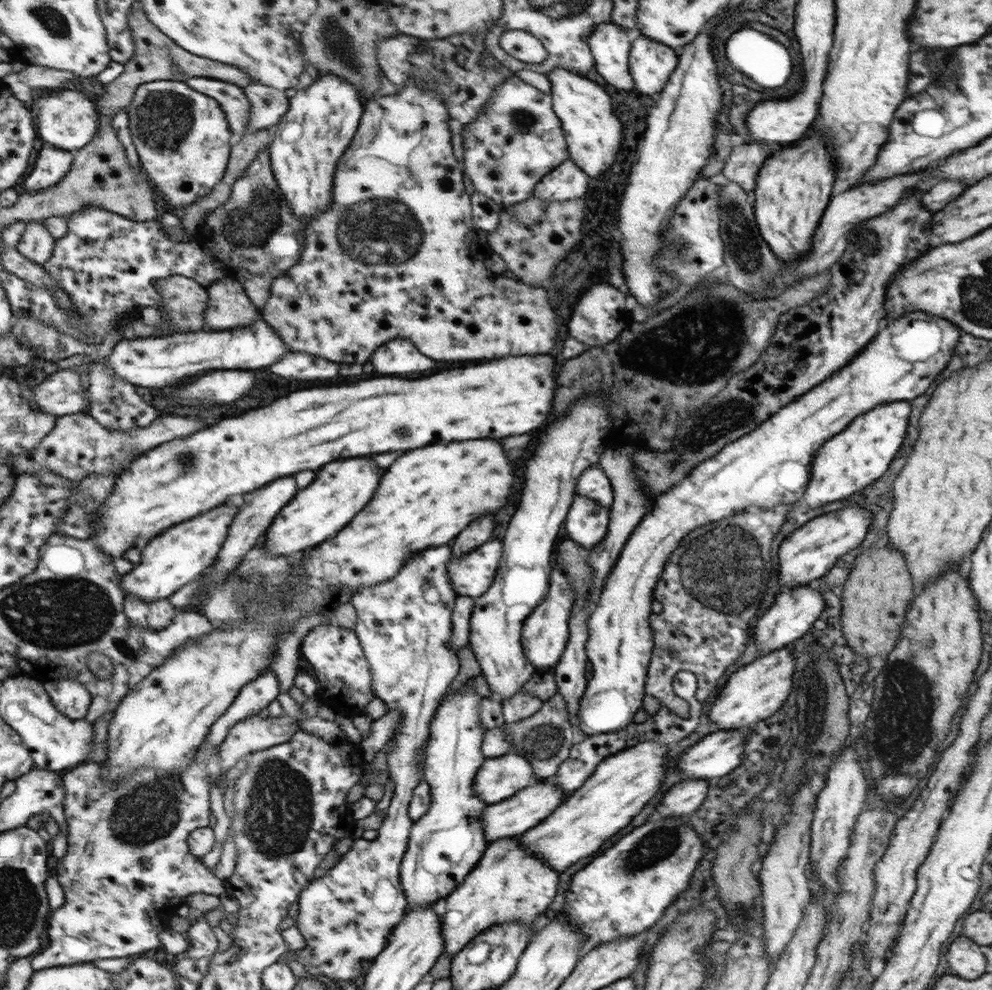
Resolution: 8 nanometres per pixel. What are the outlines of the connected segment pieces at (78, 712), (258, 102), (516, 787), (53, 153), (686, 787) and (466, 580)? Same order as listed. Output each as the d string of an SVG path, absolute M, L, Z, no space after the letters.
M60 678L45 682L56 706L74 720L86 719L94 702L91 689L78 680Z
M254 84L245 88L251 99L251 130L252 132L266 130L283 122L284 115L291 110L291 93L286 90L278 90L267 84Z
M522 753L487 757L474 782L475 792L487 804L502 803L528 785L536 783L531 761Z
M42 143L39 159L25 180L25 191L41 191L59 183L74 167L75 152L58 148L52 143Z
M681 780L664 794L655 812L660 816L686 816L704 802L707 792L708 780Z
M488 542L468 560L450 560L448 578L458 596L481 597L492 586L500 568L500 558L504 554L502 542Z

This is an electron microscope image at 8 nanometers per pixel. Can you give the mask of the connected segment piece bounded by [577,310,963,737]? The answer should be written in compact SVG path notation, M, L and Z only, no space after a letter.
M923 310L907 312L904 316L886 321L879 334L861 351L860 356L856 356L851 361L852 364L848 364L848 368L842 368L838 376L832 376L832 380L820 384L820 388L812 388L812 392L801 395L800 400L788 403L760 428L727 444L720 450L720 454L696 465L695 470L691 470L671 491L656 500L650 514L643 517L623 548L612 575L606 580L602 592L597 594L595 605L587 619L589 636L585 651L587 660L592 664L592 678L587 680L580 702L580 712L577 714L579 728L583 730L585 737L625 729L633 722L634 714L642 706L644 682L647 682L646 668L651 664L655 648L654 630L651 628L655 584L660 582L666 564L670 562L682 540L691 532L707 524L736 516L748 507L772 508L780 504L796 504L806 495L811 471L814 469L814 458L826 440L845 431L846 426L858 414L868 412L879 404L902 400L910 402L924 395L936 376L951 362L961 334L963 333L958 325L952 324L951 320Z

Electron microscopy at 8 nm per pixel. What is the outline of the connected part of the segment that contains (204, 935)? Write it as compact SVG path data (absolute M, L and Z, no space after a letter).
M200 916L189 931L191 946L182 956L188 959L211 958L220 950L220 941L215 933L215 928L210 926L205 916Z

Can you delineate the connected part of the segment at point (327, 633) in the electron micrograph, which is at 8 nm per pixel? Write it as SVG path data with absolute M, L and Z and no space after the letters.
M332 624L315 628L304 642L303 656L315 670L320 685L317 696L324 705L337 708L341 714L351 719L356 718L359 713L364 713L367 704L375 697L372 688L374 674L356 629Z

